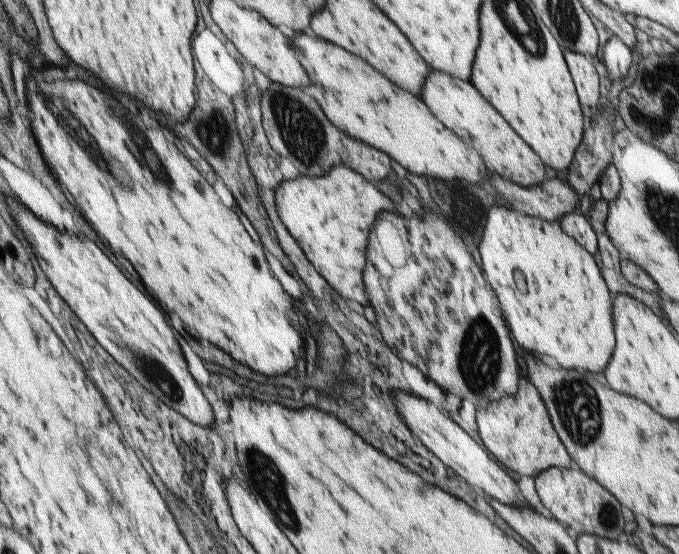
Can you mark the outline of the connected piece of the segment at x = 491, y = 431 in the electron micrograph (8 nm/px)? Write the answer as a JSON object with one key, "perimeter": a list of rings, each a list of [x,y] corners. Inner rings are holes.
{"perimeter":[[[522,376],[514,396],[504,396],[475,410],[475,422],[486,450],[508,472],[534,479],[546,468],[570,468],[574,464],[552,425],[544,398],[527,376]]]}

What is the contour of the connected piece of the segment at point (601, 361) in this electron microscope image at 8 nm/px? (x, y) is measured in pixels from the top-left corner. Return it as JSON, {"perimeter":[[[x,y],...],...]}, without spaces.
{"perimeter":[[[499,204],[488,212],[488,220],[486,222],[486,230],[482,236],[482,244],[480,244],[479,254],[482,254],[482,268],[486,268],[486,276],[490,276],[490,285],[496,290],[498,301],[501,302],[502,312],[505,313],[505,320],[508,322],[509,329],[512,330],[512,340],[516,343],[518,349],[527,352],[540,352],[542,356],[550,356],[552,360],[567,370],[576,370],[584,374],[584,372],[592,372],[594,375],[598,372],[605,372],[609,367],[610,360],[613,359],[614,353],[614,332],[612,330],[612,298],[610,292],[598,266],[596,265],[594,256],[581,245],[580,242],[569,236],[564,229],[561,228],[559,221],[545,221],[540,217],[532,217],[522,213],[516,213],[512,208]]]}

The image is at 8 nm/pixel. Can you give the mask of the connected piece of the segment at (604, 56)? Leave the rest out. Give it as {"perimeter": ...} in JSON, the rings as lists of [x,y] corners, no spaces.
{"perimeter":[[[614,34],[608,38],[608,42],[600,50],[598,62],[607,69],[610,83],[613,80],[626,78],[626,74],[634,62],[634,56],[632,56],[630,48]]]}

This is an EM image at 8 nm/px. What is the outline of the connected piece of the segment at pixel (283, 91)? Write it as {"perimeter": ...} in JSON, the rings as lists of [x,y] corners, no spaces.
{"perimeter":[[[271,82],[270,88],[262,96],[262,124],[270,146],[280,157],[288,158],[300,175],[323,176],[336,164],[344,164],[356,169],[366,180],[378,181],[392,176],[390,158],[384,152],[352,140],[336,126],[332,126],[332,122],[320,110],[318,102],[301,88]]]}

